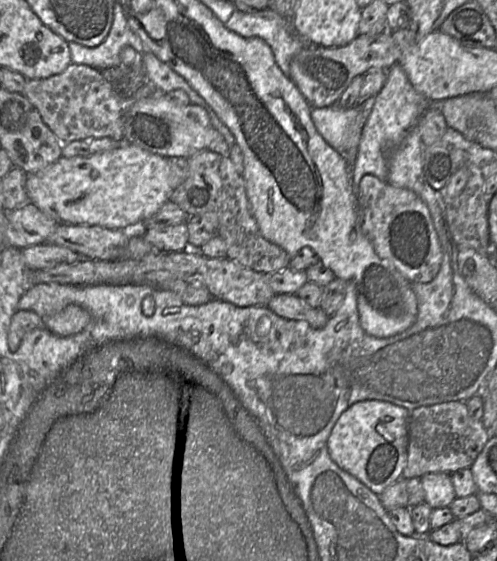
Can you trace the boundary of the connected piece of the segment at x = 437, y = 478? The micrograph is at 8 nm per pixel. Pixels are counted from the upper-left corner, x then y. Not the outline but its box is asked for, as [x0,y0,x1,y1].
[420,473,456,509]

